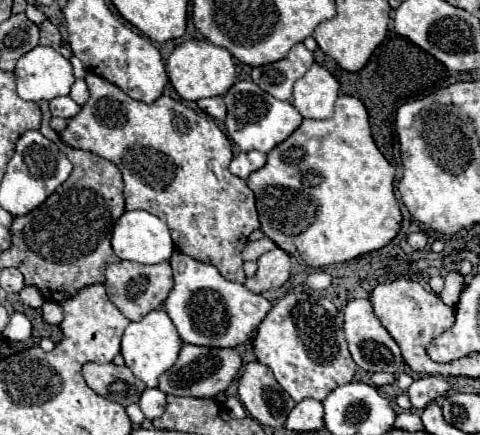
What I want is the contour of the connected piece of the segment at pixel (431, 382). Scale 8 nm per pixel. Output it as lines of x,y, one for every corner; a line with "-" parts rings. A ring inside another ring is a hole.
421,377
421,379
415,379
411,383
411,387
407,389
407,395
409,395
409,401
415,409
423,409
425,405
437,401
439,397
447,395
447,391
451,389
451,385
441,379
441,377

